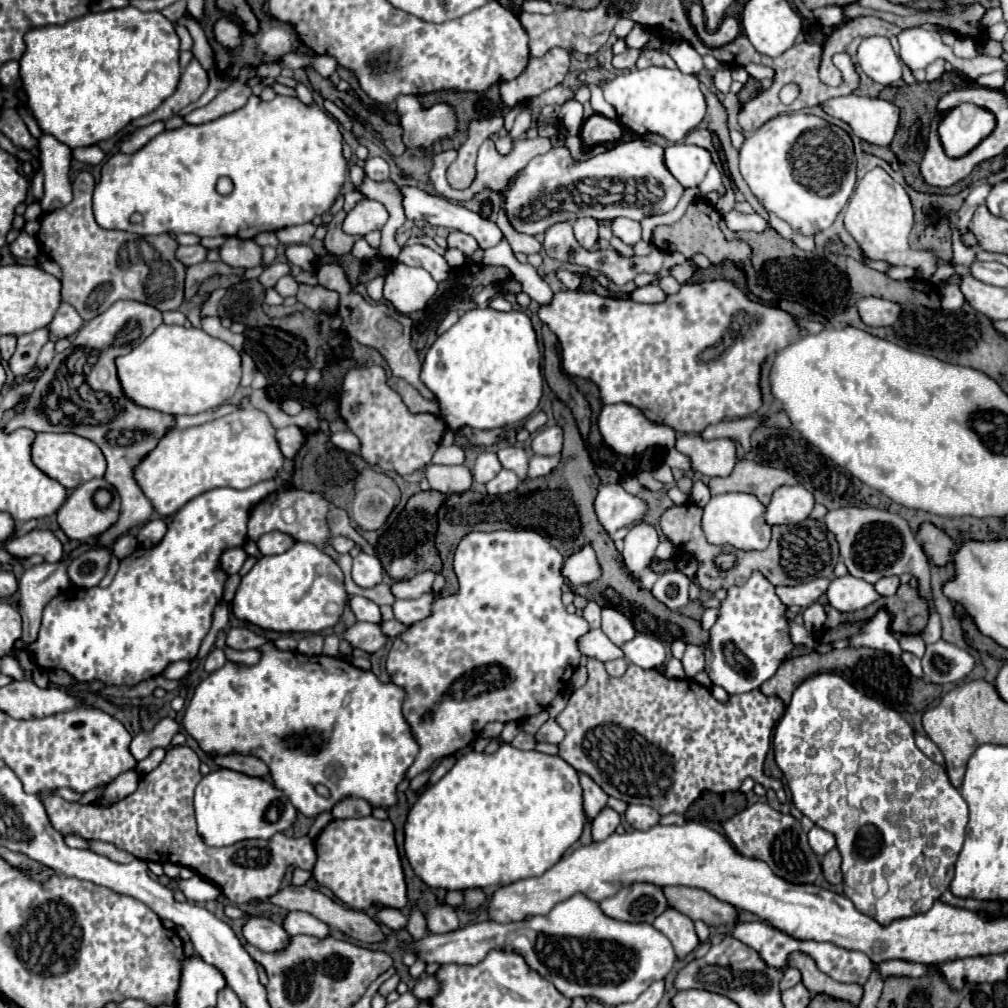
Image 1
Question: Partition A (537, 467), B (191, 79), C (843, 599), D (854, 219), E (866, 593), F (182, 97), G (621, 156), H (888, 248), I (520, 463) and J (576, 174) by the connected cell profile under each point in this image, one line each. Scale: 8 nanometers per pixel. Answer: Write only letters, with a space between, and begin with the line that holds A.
A
B F
C E
D H
G J
I

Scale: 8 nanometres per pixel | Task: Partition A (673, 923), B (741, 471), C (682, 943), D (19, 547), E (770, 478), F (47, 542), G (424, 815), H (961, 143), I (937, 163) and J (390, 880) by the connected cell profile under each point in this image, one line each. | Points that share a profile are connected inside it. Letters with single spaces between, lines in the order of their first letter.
A C
B E
D F
G
H
I
J

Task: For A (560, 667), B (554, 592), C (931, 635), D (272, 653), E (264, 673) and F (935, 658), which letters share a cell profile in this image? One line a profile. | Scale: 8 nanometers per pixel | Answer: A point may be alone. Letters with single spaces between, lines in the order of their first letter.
A B
C
D E
F

